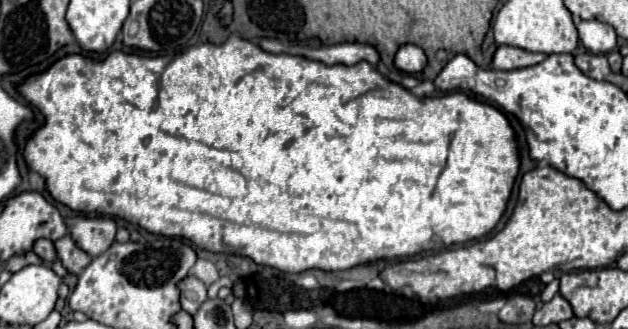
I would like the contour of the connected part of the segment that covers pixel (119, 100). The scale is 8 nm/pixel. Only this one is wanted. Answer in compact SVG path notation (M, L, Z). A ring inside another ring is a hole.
M232 34L224 44L200 44L200 46L190 46L186 52L178 54L162 72L162 56L142 56L142 54L128 54L128 52L120 52L120 50L114 50L110 52L108 56L104 56L102 60L94 60L90 56L84 56L84 54L66 54L64 58L56 60L48 70L44 72L38 72L38 74L30 74L24 82L16 84L16 90L20 96L24 96L42 116L44 116L44 122L28 136L26 140L26 146L24 146L24 160L28 164L30 170L38 172L44 180L46 180L46 190L50 192L50 196L62 204L66 204L68 208L76 210L76 212L88 212L88 214L102 214L102 216L116 216L116 218L122 218L130 224L136 224L152 234L164 234L164 236L170 236L170 238L186 238L190 240L192 244L196 244L198 248L202 250L210 250L210 252L218 252L218 254L236 254L236 256L246 256L246 258L252 258L256 264L264 264L264 266L270 266L270 268L278 268L282 272L306 272L306 270L312 270L312 268L318 268L318 270L324 270L324 272L336 272L336 270L348 270L348 268L354 268L358 264L372 264L372 262L378 262L378 260L394 260L394 258L410 258L410 256L416 256L420 252L428 252L428 250L442 250L442 248L450 248L454 244L464 244L464 242L470 242L470 240L478 240L486 234L490 234L496 224L500 222L502 214L506 212L506 206L508 206L508 200L510 200L510 194L512 194L512 188L514 188L514 182L516 182L516 176L518 176L518 168L520 168L520 152L518 152L518 136L508 120L508 116L494 108L492 104L486 104L486 102L478 102L470 96L466 96L464 92L448 92L446 96L432 96L432 98L418 98L418 96L412 96L404 86L396 84L396 82L390 82L384 74L380 74L370 62L362 60L354 66L346 66L346 64L334 64L334 66L328 66L324 62L318 62L318 60L310 60L310 58L304 58L304 56L292 56L292 54L272 54L272 52L266 52L260 48L260 44L256 42L250 42L246 38L240 38L238 34Z

